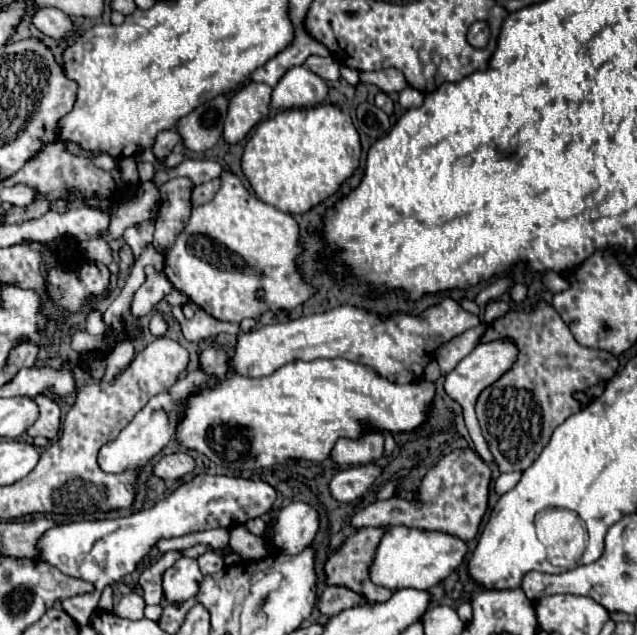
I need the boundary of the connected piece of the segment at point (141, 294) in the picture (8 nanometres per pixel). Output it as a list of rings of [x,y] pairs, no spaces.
[[[146,266],[146,282],[134,294],[132,320],[140,320],[142,316],[146,316],[170,292],[172,292],[172,284],[168,282],[168,278],[156,274],[154,268]]]

